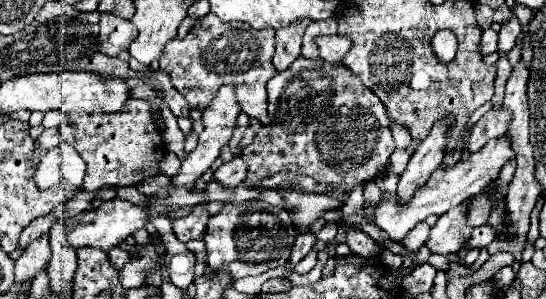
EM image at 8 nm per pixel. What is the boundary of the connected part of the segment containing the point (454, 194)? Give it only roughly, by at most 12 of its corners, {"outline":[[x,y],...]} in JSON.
{"outline":[[491,139],[453,167],[439,167],[401,205],[383,195],[373,219],[395,241],[429,215],[481,193],[513,159]]}

